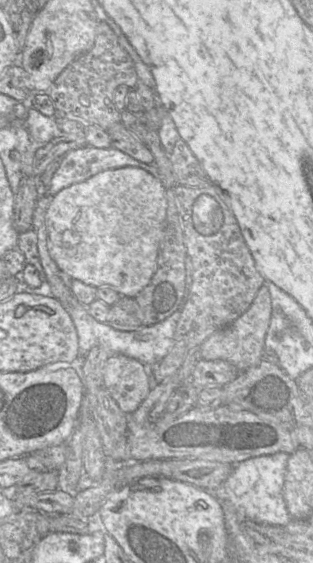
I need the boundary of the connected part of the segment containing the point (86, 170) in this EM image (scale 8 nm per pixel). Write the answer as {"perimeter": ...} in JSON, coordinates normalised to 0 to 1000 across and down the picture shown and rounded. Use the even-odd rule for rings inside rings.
{"perimeter":[[[268,259],[214,270],[173,307],[150,343],[163,348],[208,332],[262,323],[291,313],[342,302],[399,295],[444,297],[495,314],[508,304],[492,290],[447,288],[380,265]]]}

